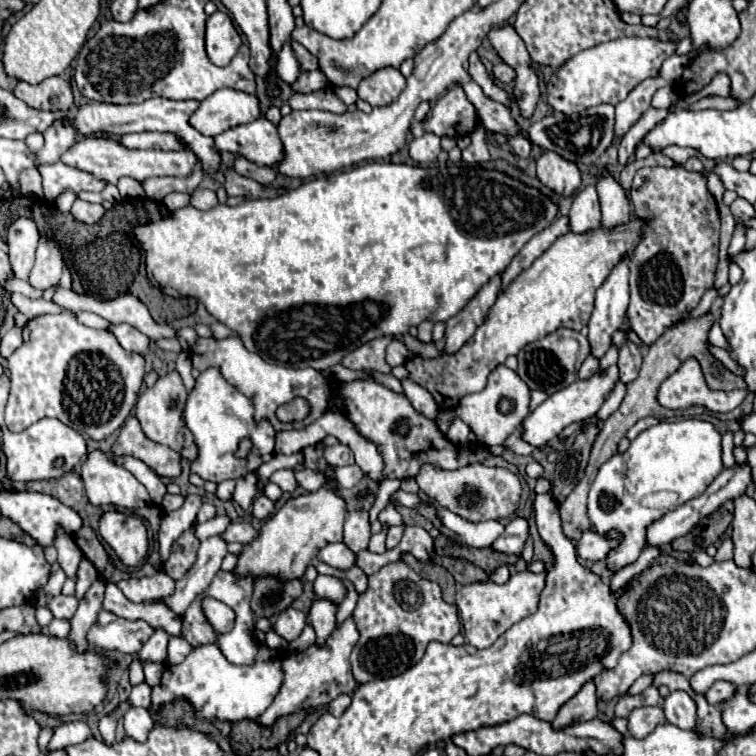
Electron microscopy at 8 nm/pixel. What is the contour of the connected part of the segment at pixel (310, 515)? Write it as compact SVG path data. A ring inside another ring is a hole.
M332 468L324 470L324 476L328 482L316 490L308 492L306 496L296 496L290 498L276 514L272 514L260 528L260 536L246 544L238 556L238 566L236 574L244 576L266 576L274 574L282 580L292 580L300 578L310 564L312 558L316 558L316 550L330 542L342 542L344 534L344 518L346 518L346 502L338 494L338 484L336 484L336 474Z

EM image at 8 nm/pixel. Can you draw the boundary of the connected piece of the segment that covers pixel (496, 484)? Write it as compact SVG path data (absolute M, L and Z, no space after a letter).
M424 464L420 468L420 474L416 476L416 482L432 502L448 508L454 514L460 514L470 522L500 520L510 516L518 508L518 500L522 492L516 474L504 468L488 468L484 464L468 464L456 470L440 470L436 466Z

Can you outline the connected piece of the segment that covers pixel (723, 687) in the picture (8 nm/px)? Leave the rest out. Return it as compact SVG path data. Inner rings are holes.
M720 680L720 682L714 682L714 684L708 688L708 692L706 692L704 696L706 696L708 704L720 704L720 702L728 700L728 698L734 694L734 690L736 690L734 684Z

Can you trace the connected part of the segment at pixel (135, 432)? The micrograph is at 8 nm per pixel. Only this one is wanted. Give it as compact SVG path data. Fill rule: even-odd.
M128 416L124 426L120 428L120 434L116 442L112 444L114 456L134 456L146 462L158 476L166 478L178 478L182 474L182 458L172 450L170 446L160 446L158 442L152 442L140 428L140 422L136 416Z

